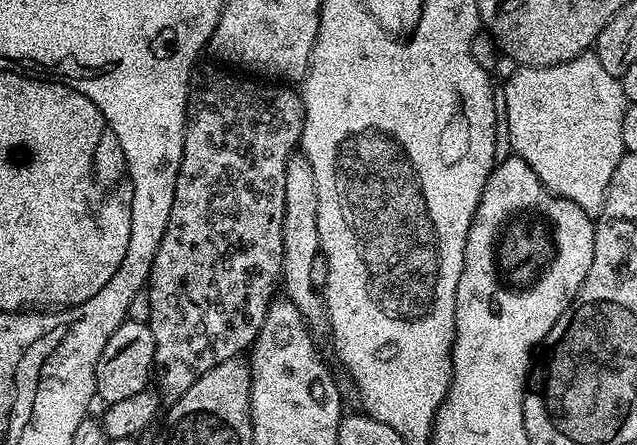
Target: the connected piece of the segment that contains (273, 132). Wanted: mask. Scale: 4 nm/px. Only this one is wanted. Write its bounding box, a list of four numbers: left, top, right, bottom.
[145,63,305,398]

